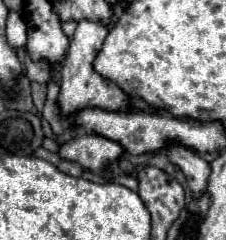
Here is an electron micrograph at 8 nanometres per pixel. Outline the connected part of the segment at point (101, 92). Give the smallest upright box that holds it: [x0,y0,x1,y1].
[57,19,131,117]

